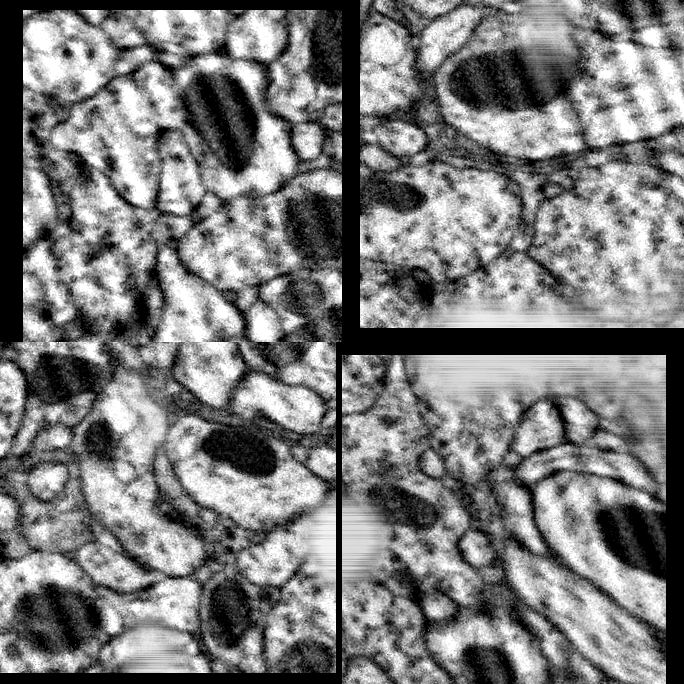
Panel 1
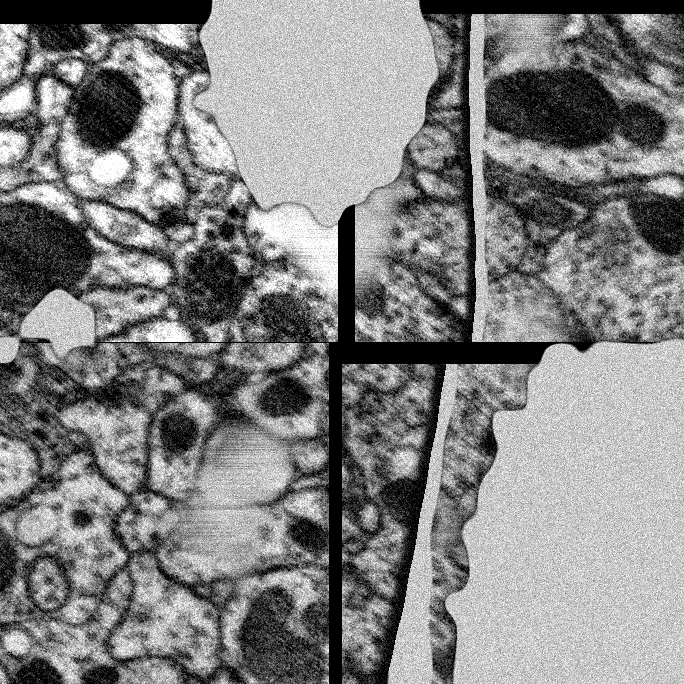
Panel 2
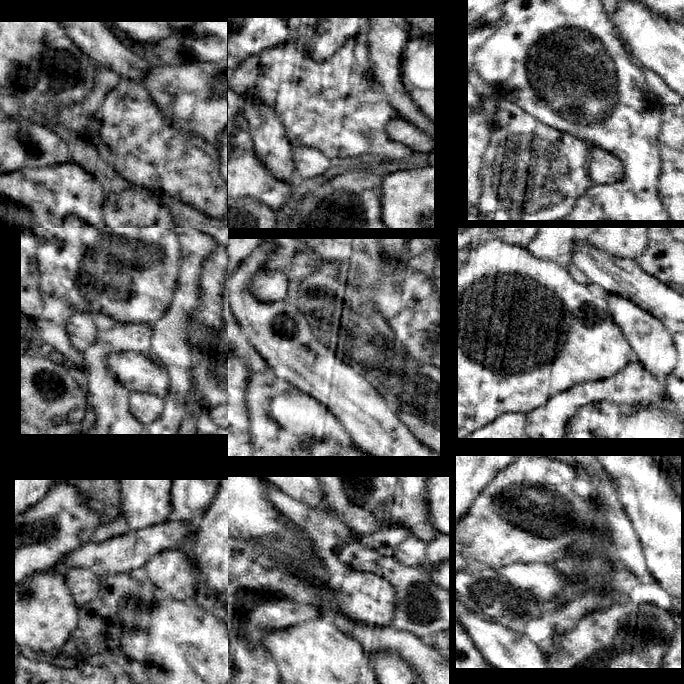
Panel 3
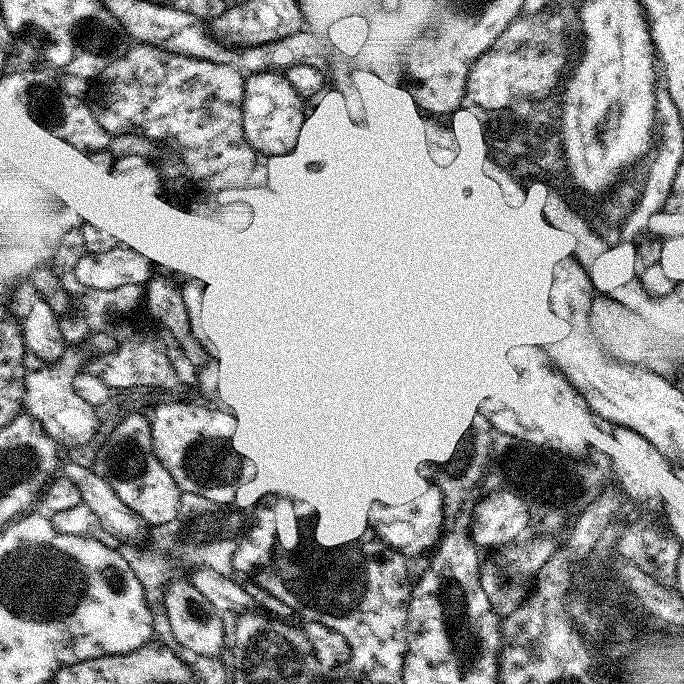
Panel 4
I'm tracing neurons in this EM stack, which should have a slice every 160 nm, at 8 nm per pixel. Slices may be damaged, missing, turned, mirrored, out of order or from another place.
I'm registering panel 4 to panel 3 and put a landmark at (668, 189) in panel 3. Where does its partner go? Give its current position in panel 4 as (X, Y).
(417, 672)

